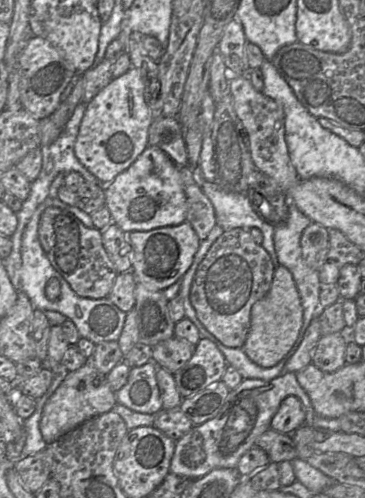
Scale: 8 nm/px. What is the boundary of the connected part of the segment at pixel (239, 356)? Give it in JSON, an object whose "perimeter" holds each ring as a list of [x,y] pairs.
{"perimeter":[[[220,343],[219,350],[225,353],[228,365],[235,367],[243,378],[272,380],[283,373],[286,361],[282,359],[273,367],[263,368],[255,364],[242,348],[227,347]]]}

